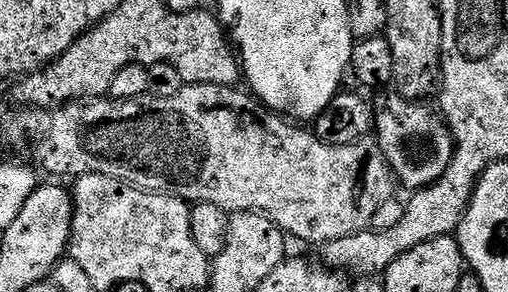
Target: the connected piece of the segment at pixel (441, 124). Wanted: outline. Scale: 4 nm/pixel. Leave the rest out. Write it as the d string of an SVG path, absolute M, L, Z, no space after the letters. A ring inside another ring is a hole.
M424 103L412 105L413 124L404 124L397 112L381 112L375 116L375 132L385 156L389 159L394 177L409 190L428 188L447 170L455 151L452 131L440 111L425 108ZM381 135L381 136L380 136Z

